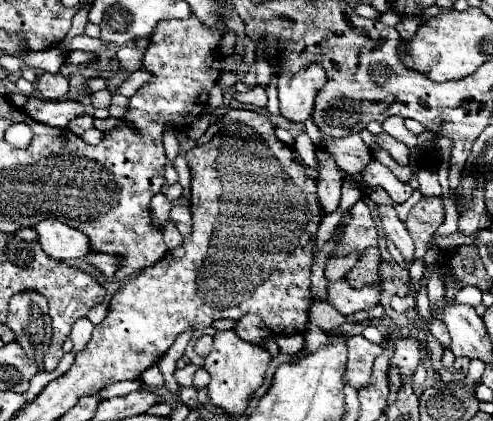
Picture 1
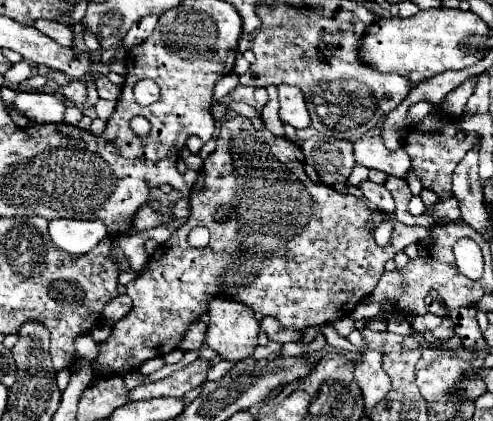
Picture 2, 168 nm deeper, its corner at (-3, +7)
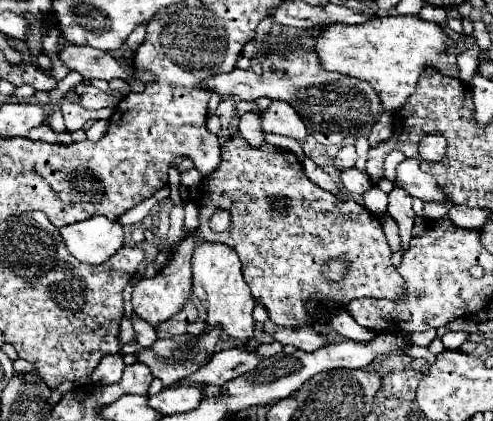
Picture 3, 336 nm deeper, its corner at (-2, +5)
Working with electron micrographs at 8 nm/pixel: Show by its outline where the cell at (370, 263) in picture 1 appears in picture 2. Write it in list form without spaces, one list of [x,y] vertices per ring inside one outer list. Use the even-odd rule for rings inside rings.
[[[240,115],[222,123],[216,151],[204,161],[194,183],[190,207],[192,213],[186,225],[174,231],[166,243],[158,245],[146,269],[138,279],[126,285],[126,295],[132,297],[134,307],[114,325],[108,341],[100,343],[100,355],[94,359],[98,369],[112,373],[136,371],[146,359],[170,353],[180,345],[180,337],[188,331],[188,325],[208,311],[208,299],[216,295],[236,299],[262,315],[272,315],[288,329],[334,323],[348,317],[352,309],[372,293],[388,259],[394,259],[406,245],[422,241],[422,237],[428,237],[430,233],[430,227],[406,227],[396,223],[392,239],[386,245],[378,245],[372,235],[372,211],[362,199],[350,193],[342,195],[330,185],[310,181],[304,173],[302,149],[296,143],[284,137],[274,137],[270,131],[256,131],[252,121]],[[220,203],[230,203],[234,207],[226,223],[214,221]],[[194,227],[210,229],[208,247],[190,247],[186,239]]]

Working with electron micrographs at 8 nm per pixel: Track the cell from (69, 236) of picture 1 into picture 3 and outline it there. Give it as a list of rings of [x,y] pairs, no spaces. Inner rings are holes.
[[[91,217],[59,229],[67,251],[83,263],[105,263],[123,247],[123,227],[107,217]]]

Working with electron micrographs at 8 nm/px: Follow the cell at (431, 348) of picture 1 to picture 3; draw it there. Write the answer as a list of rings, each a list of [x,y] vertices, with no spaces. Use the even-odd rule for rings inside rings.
[[[383,215],[381,217],[381,225],[385,229],[385,235],[387,235],[387,241],[389,241],[389,247],[391,251],[401,251],[401,239],[399,239],[399,233],[397,233],[397,227],[395,227],[395,221],[389,217],[389,215]]]

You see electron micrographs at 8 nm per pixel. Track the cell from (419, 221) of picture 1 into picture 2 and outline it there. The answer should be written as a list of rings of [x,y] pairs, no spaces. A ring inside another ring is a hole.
[[[454,197],[438,201],[434,207],[426,209],[426,213],[430,213],[436,223],[450,223],[450,221],[458,221],[462,217],[458,201]]]

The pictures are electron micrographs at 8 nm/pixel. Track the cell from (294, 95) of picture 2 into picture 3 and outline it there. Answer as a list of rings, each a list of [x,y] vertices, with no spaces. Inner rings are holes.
[[[271,101],[269,109],[263,111],[261,115],[261,121],[265,133],[279,133],[279,135],[293,137],[297,141],[303,141],[307,137],[307,129],[301,117],[287,101]]]

